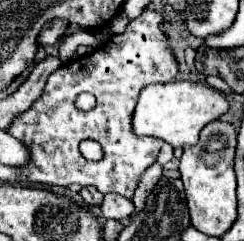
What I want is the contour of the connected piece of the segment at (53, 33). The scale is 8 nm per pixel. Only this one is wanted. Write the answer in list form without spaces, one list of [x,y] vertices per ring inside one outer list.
[[[61,20],[49,22],[49,24],[41,30],[41,34],[39,34],[39,38],[37,38],[37,44],[39,44],[39,46],[53,46],[53,44],[59,40],[59,36],[65,34],[65,30],[67,30],[67,22],[61,22]]]

